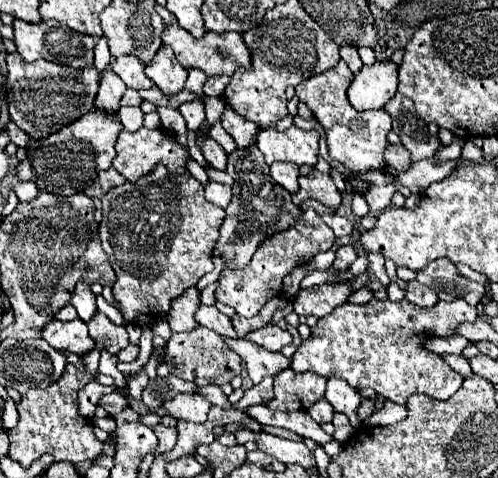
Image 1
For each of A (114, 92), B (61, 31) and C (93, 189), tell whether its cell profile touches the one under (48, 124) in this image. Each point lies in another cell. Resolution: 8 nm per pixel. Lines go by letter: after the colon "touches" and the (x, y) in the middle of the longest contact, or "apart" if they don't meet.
A: touches (97, 89)
B: touches (52, 62)
C: touches (62, 127)

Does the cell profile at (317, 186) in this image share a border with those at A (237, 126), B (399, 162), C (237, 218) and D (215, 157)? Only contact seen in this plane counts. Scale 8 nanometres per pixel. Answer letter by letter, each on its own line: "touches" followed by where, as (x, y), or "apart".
A: apart
B: apart
C: touches (292, 201)
D: apart

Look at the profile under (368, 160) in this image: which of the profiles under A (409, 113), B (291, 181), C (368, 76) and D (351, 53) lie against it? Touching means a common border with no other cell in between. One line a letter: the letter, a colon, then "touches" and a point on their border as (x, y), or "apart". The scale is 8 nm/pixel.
A: touches (390, 118)
B: apart
C: touches (351, 102)
D: touches (347, 66)

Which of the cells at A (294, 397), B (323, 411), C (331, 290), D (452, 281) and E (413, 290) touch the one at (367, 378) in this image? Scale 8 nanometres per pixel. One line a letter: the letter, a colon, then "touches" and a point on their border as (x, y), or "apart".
A: touches (308, 371)
B: apart
C: touches (333, 310)
D: touches (456, 299)
E: touches (419, 305)

